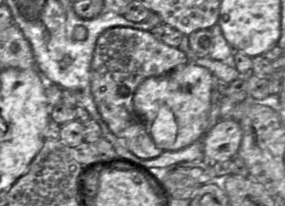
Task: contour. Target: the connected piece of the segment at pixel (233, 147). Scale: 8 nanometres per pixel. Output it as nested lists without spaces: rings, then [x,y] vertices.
[[[221,119],[209,133],[203,134],[204,158],[210,163],[232,159],[237,155],[242,140],[238,121]]]

